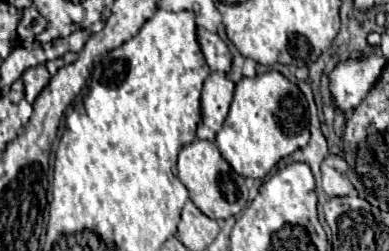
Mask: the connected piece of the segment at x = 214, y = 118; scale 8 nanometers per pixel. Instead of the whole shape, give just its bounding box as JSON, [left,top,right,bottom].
[196,73,235,141]

